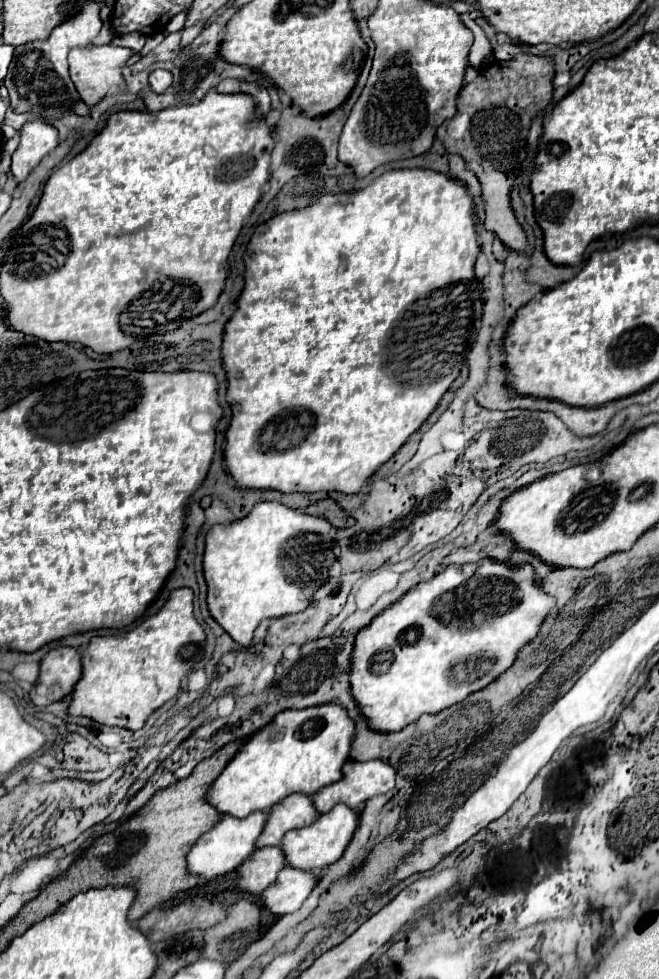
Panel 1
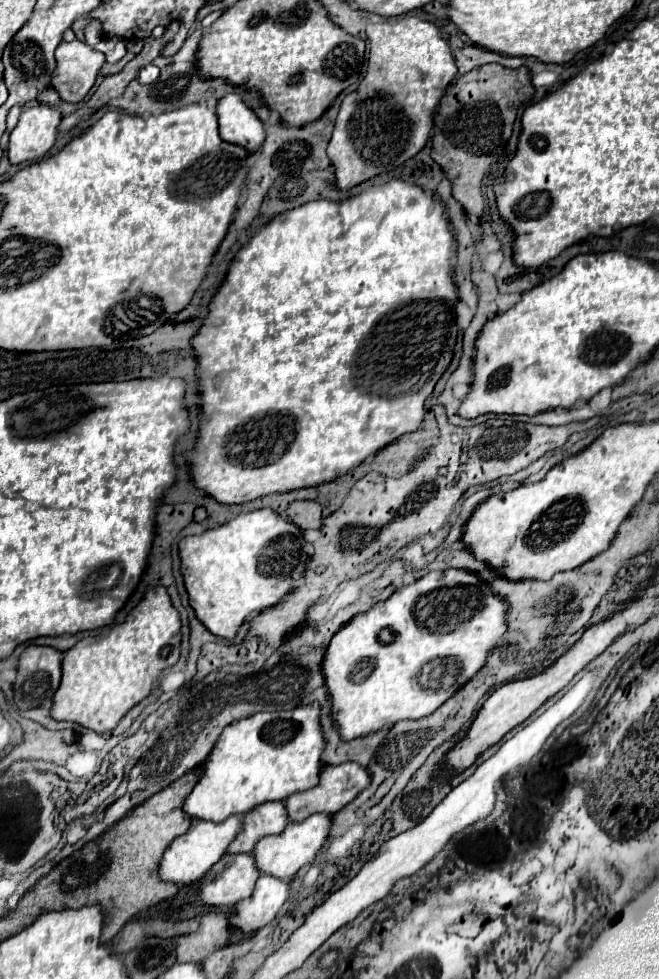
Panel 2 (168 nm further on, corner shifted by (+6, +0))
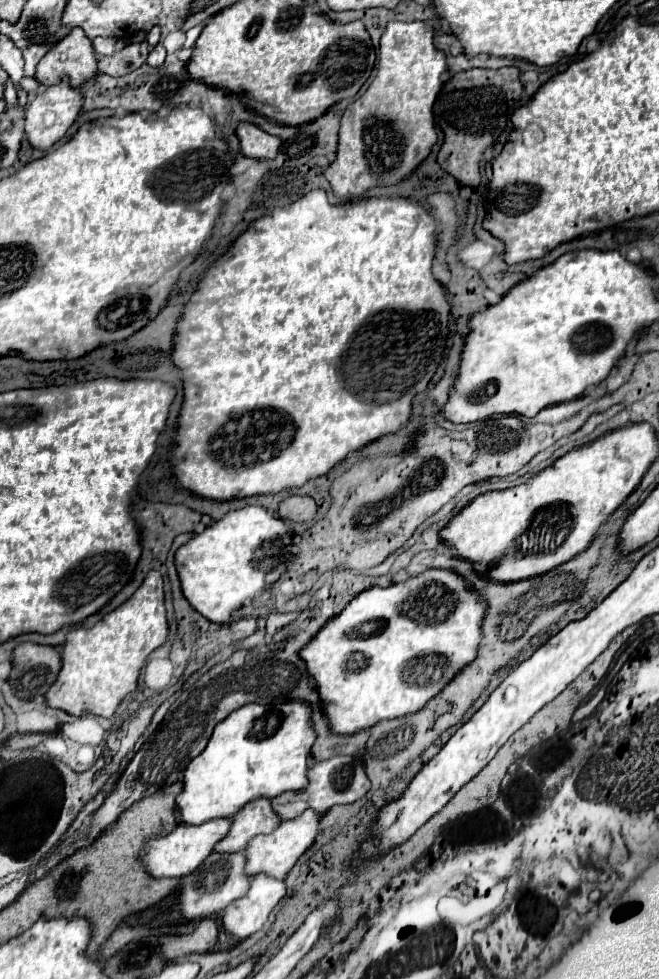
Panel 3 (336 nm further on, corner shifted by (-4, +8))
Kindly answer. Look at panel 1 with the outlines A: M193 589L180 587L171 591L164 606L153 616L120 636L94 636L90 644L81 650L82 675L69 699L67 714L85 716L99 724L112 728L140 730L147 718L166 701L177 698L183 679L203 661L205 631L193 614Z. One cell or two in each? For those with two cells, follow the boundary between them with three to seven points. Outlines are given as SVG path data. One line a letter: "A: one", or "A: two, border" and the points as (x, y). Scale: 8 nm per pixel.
A: one

